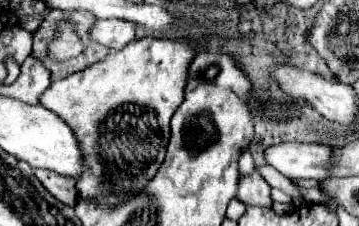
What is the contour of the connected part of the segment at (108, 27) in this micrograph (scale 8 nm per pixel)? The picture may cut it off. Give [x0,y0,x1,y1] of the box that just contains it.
[90,20,136,50]

